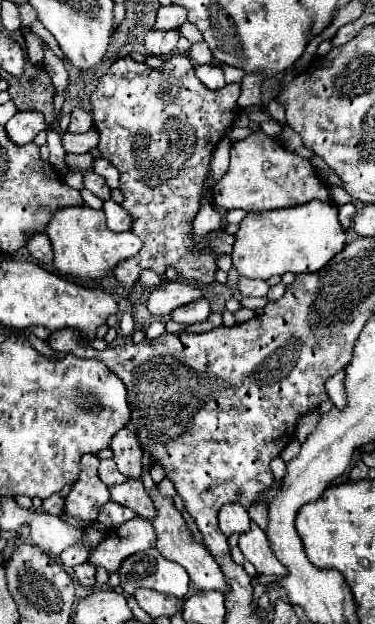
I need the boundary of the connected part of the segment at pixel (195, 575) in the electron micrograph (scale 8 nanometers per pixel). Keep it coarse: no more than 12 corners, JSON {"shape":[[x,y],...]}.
{"shape":[[158,484],[150,520],[158,552],[178,562],[200,590],[228,592],[220,566],[192,538]]}

